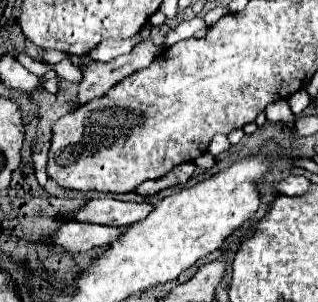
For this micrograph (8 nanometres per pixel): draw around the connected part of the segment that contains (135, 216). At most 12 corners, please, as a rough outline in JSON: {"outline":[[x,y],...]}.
{"outline":[[93,198],[73,220],[127,228],[153,204]]}

